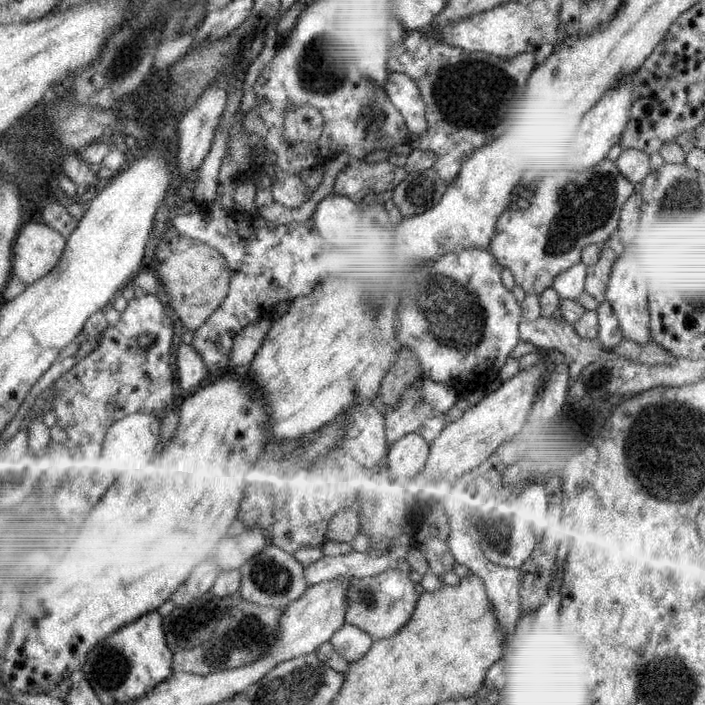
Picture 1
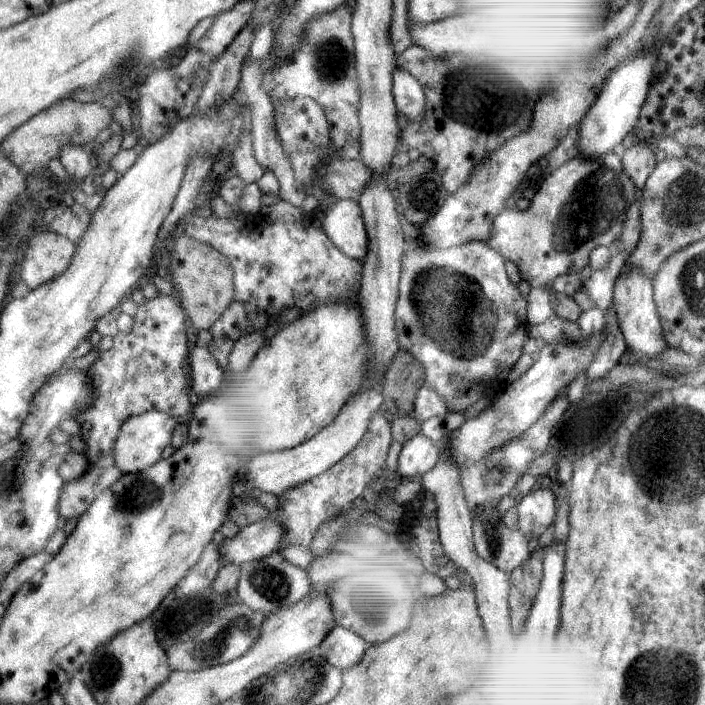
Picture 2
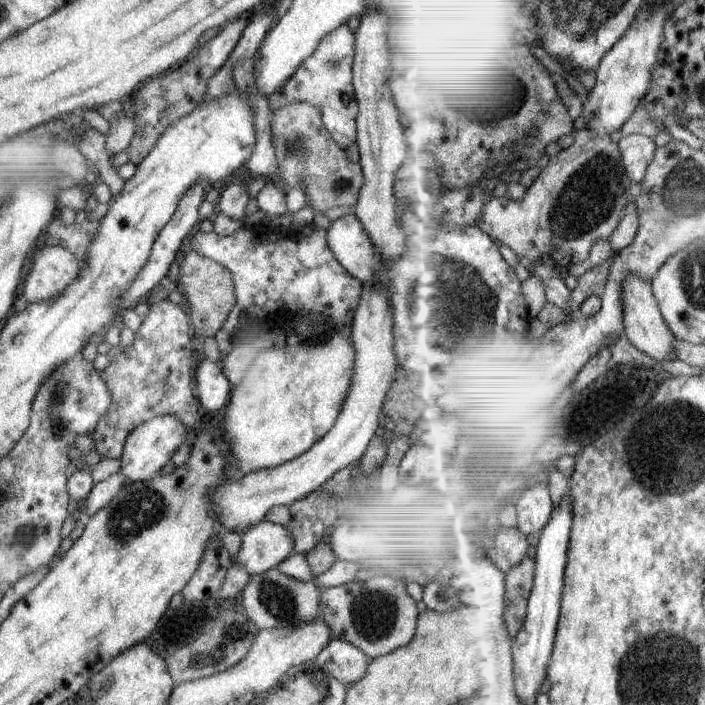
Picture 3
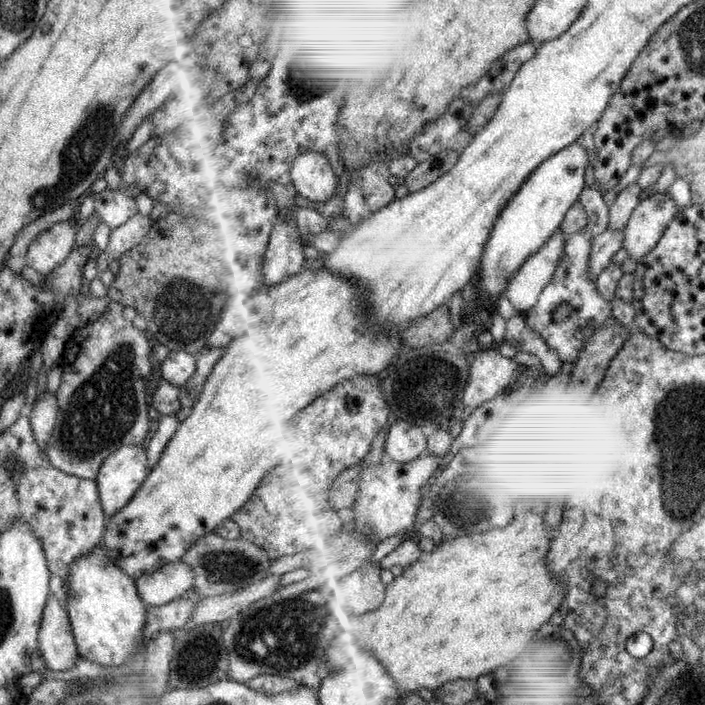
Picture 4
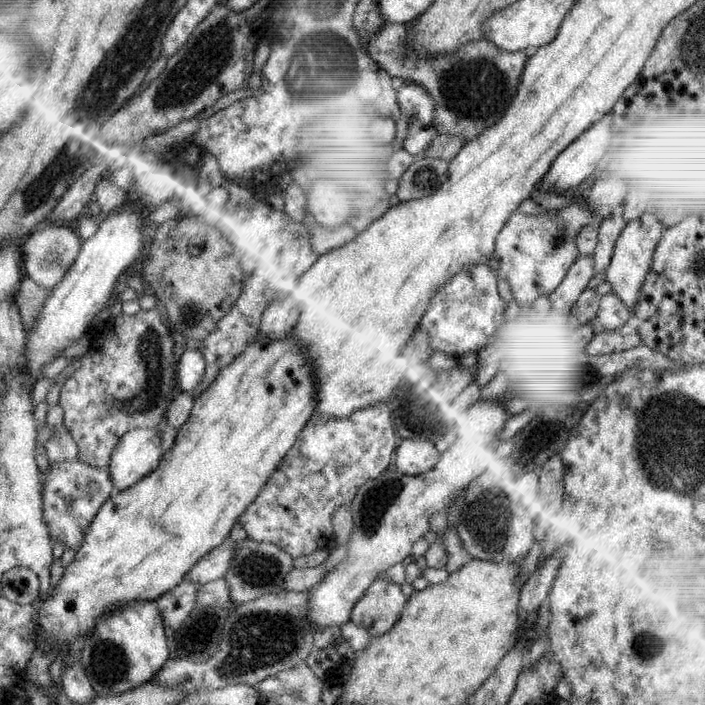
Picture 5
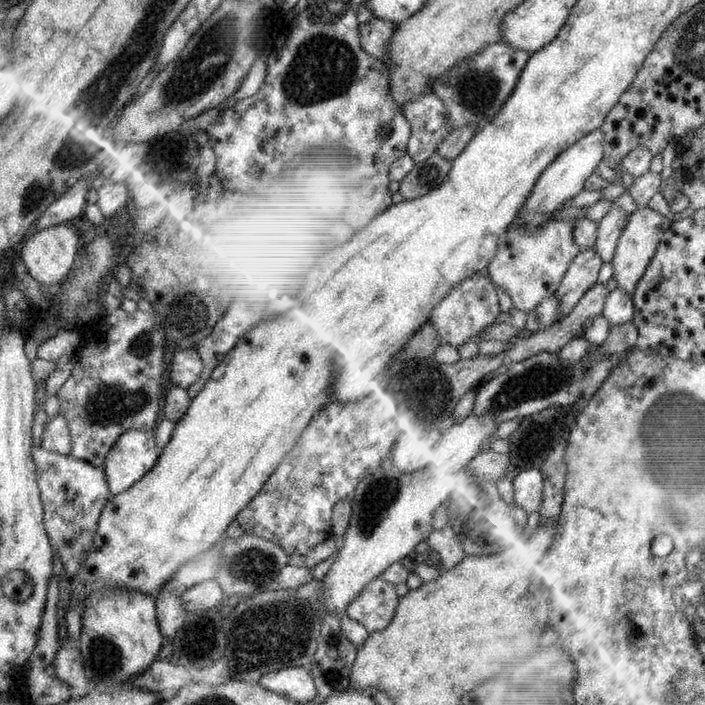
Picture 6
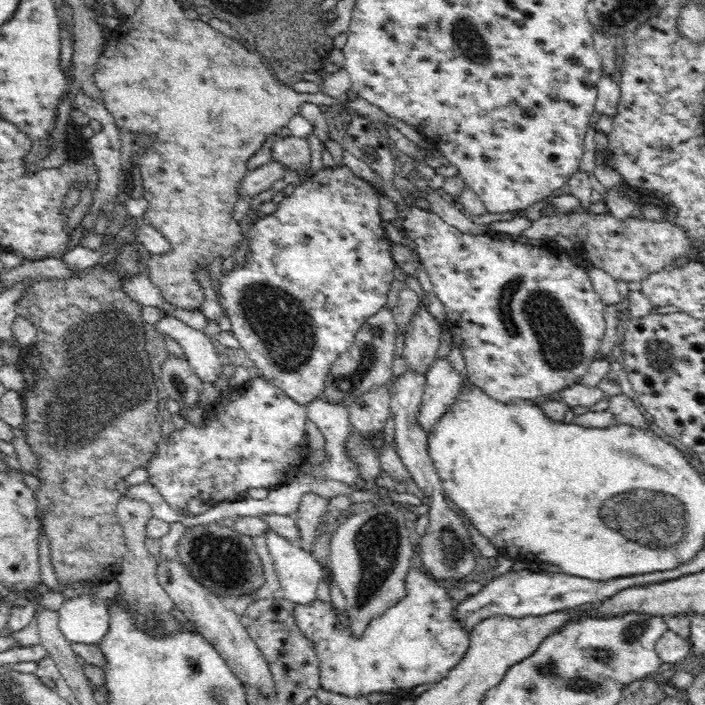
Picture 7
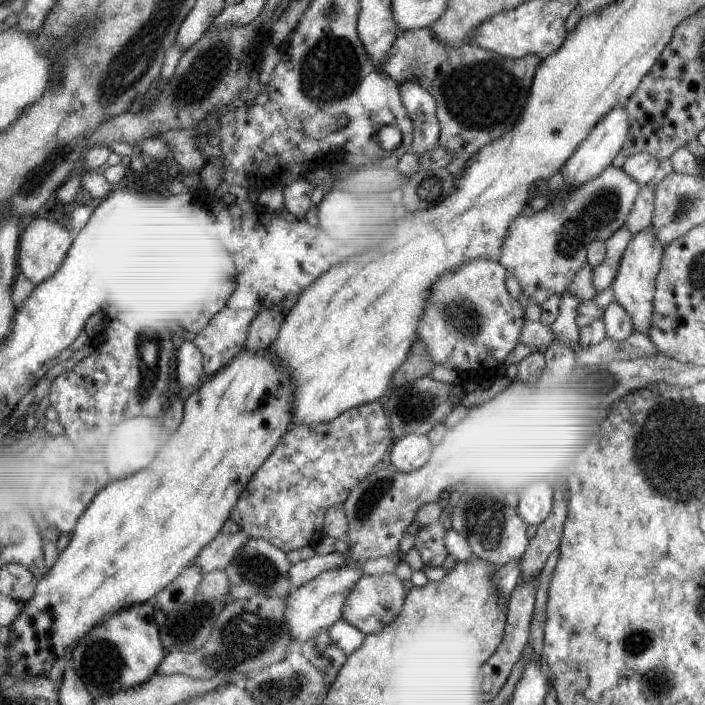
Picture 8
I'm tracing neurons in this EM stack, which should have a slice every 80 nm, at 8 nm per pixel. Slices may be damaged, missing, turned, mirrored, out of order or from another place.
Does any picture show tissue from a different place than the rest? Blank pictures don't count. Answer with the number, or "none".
7

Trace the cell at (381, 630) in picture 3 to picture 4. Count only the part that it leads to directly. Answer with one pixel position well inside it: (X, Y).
(363, 591)

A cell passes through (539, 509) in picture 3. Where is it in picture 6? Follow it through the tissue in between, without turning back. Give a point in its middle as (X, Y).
(527, 490)

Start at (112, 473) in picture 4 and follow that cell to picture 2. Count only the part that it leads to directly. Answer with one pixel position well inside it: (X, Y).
(143, 438)

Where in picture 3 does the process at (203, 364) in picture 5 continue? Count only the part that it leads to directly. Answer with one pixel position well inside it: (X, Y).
(213, 388)

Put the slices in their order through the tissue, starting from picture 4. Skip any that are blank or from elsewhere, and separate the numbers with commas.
4, 6, 5, 8, 1, 2, 3

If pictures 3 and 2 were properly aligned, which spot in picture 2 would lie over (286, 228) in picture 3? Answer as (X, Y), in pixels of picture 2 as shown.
(285, 218)

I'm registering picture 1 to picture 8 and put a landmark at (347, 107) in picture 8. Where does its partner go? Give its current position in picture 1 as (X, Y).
(340, 106)

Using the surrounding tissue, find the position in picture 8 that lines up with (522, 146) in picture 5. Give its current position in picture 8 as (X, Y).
(529, 152)

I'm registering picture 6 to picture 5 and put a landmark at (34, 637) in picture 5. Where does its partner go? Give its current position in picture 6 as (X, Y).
(32, 636)

